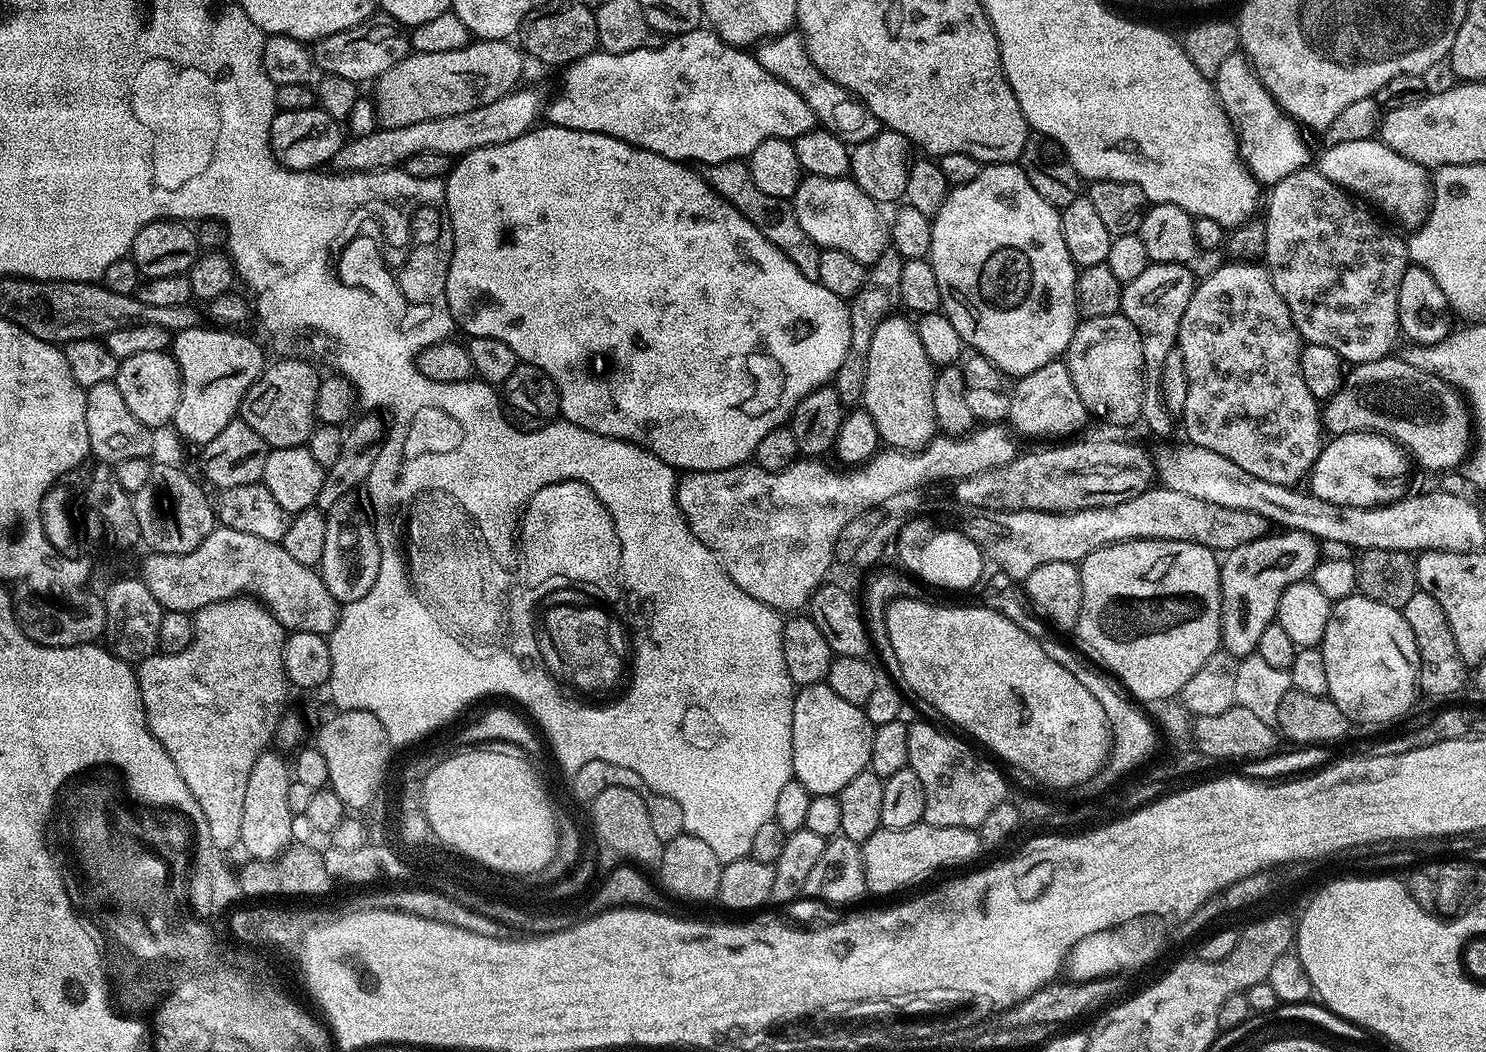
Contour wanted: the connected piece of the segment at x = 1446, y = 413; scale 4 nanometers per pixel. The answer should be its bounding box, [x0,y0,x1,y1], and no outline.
[1322,355,1470,472]

